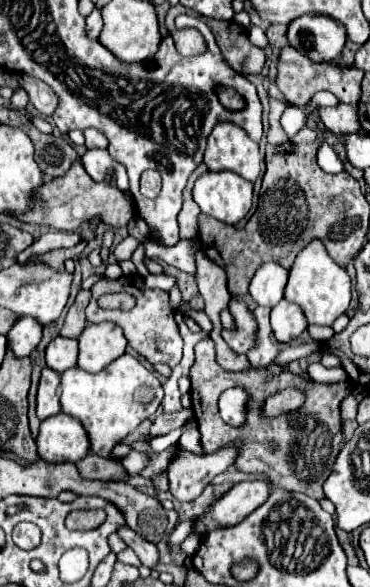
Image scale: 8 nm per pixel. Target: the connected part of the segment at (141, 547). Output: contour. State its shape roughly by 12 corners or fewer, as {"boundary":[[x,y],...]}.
{"boundary":[[128,526],[116,534],[136,552],[140,562],[154,568],[158,550]]}

